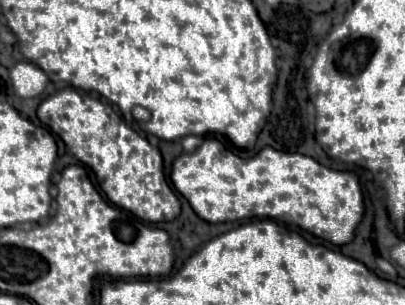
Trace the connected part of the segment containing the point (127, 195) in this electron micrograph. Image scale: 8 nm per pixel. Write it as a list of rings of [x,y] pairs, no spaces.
[[[66,87],[40,103],[38,119],[94,171],[102,191],[116,207],[132,211],[148,223],[164,223],[180,215],[180,201],[166,183],[160,151],[128,127],[110,103]]]

